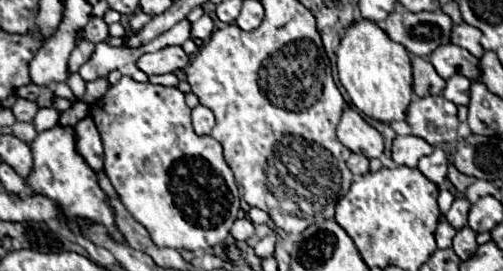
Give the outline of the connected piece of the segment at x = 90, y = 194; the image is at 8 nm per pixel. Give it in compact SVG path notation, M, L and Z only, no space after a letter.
M56 125L48 131L38 133L38 137L30 145L32 155L34 155L34 169L32 169L30 177L26 179L26 185L34 193L46 195L52 201L56 201L64 209L66 215L102 223L108 227L108 231L114 239L122 239L122 235L114 227L114 213L112 213L112 207L106 203L106 193L98 185L94 169L90 169L86 165L86 161L76 153L74 141L76 139L74 139L72 127Z

